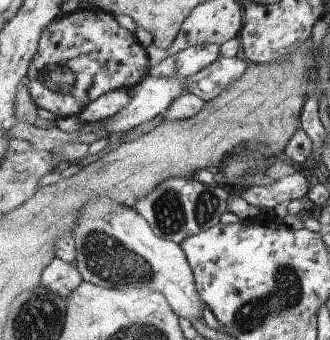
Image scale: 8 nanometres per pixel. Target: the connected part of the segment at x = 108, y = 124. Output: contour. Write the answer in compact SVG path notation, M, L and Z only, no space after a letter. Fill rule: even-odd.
M148 76L134 88L129 105L105 120L105 129L108 134L134 129L160 113L166 114L172 103L186 93L189 92L182 78L174 76L158 79Z

